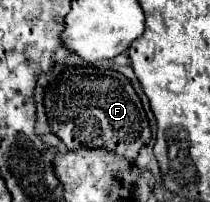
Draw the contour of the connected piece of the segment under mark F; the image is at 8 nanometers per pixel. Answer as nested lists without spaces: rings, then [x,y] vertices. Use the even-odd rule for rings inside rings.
[[[67,51],[61,65],[55,61],[53,67],[37,77],[35,105],[43,101],[49,127],[69,149],[103,147],[111,153],[125,155],[135,161],[139,149],[151,139],[151,125],[147,113],[135,93],[131,81],[119,71],[105,69],[99,65],[85,65],[75,53]]]

